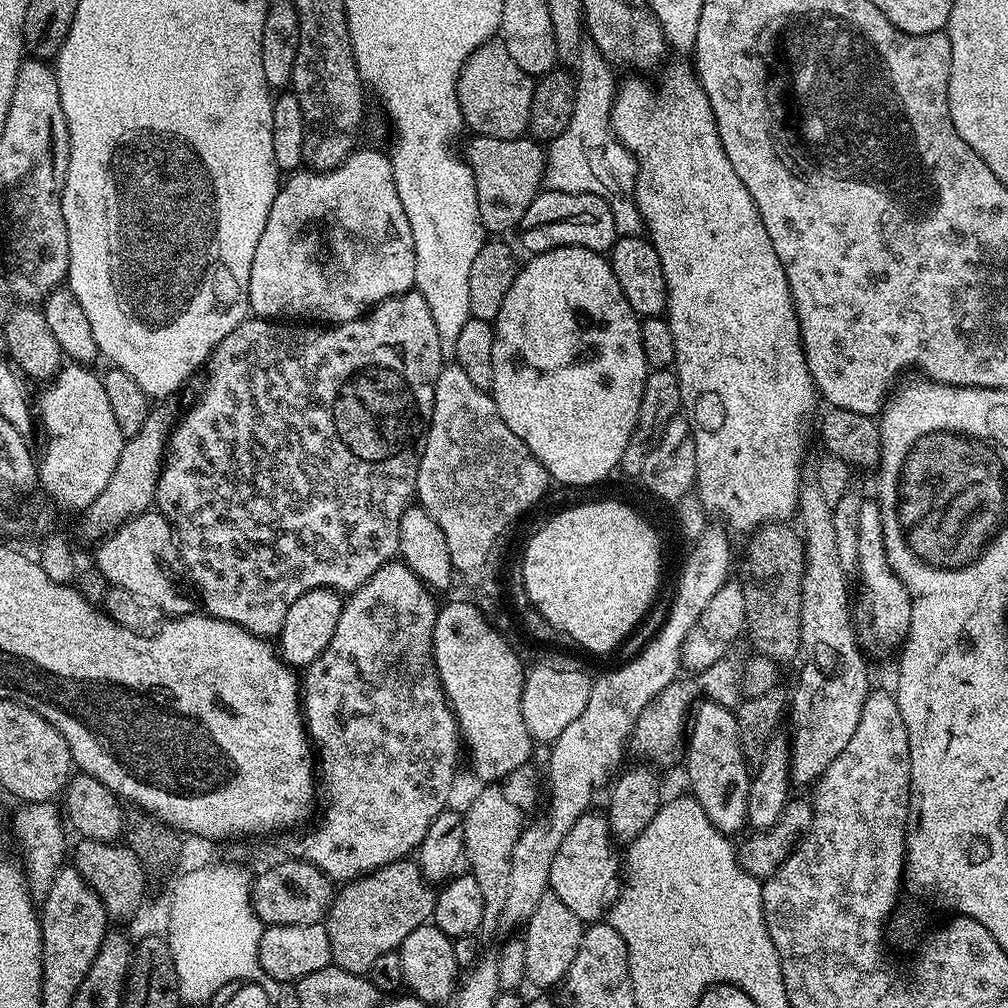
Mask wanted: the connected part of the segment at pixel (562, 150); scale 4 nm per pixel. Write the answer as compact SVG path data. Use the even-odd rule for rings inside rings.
M586 38L574 65L574 114L570 114L570 126L547 145L543 187L554 192L589 192L602 197L610 206L610 214L614 214L617 233L636 234L642 228L633 195L636 158L612 132L612 101L618 87L618 80L612 75L612 65L602 58L598 46Z

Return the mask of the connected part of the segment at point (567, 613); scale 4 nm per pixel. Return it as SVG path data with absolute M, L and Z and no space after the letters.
M616 500L580 504L558 513L529 538L520 576L524 579L527 603L540 611L551 626L569 635L573 645L581 644L588 652L608 652L635 630L660 588L660 540L628 504Z

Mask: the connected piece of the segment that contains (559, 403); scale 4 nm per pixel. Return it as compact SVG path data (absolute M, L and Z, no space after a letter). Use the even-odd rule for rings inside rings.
M557 246L545 252L537 252L528 259L532 260L525 264L523 261L517 271L514 286L506 290L506 298L502 298L502 310L498 310L494 321L494 382L490 395L498 406L498 414L502 414L502 422L506 422L506 426L510 426L510 430L522 438L530 454L538 458L555 483L557 480L560 484L596 484L619 469L622 454L636 435L636 419L650 371L648 359L642 350L641 321L630 302L626 302L626 294L622 294L622 286L618 286L618 278L614 278L611 263L601 253L585 248Z

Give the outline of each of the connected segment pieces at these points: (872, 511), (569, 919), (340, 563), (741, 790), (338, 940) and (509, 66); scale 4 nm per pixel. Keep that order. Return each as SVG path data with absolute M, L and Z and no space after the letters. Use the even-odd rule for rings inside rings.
M865 499L862 514L858 517L858 577L864 583L864 621L859 621L858 636L863 647L899 649L908 639L912 596L906 586L894 574L886 558L886 546L882 538L880 505L875 499Z
M551 890L544 895L542 902L534 906L534 914L529 918L522 932L526 946L527 983L537 984L537 989L548 990L551 984L559 985L570 970L570 962L574 962L574 954L578 954L578 946L584 937L585 925L573 914Z
M415 290L404 292L401 296L391 296L390 299L383 300L382 303L377 304L367 314L362 314L357 320L351 320L345 324L305 326L300 322L277 322L272 318L249 318L242 321L234 330L230 330L230 334L226 334L226 338L222 338L222 342L218 342L218 346L208 358L206 371L203 373L203 375L205 374L204 389L201 390L200 397L197 398L196 404L189 406L188 413L181 420L179 417L175 421L168 437L168 447L164 453L164 466L160 469L154 501L155 507L159 512L172 523L172 531L176 533L176 543L180 549L180 563L183 571L191 583L192 580L196 583L197 589L195 588L195 591L198 593L199 603L200 600L204 603L203 611L207 615L226 622L234 622L238 626L242 626L242 630L246 630L255 636L276 638L279 637L284 625L286 610L290 610L290 606L294 606L294 602L298 602L298 598L302 598L302 594L306 594L315 588L331 588L332 591L341 594L357 592L372 577L374 570L378 570L383 564L387 564L389 560L397 559L400 519L414 500L420 455L424 452L424 440L428 436L428 427L432 421L432 411L434 410L434 386L436 385L438 374L444 368L445 363L446 357L442 354L442 346L438 342L438 330L434 326L434 318L430 315L430 308L426 306L426 298L422 298L422 294Z
M705 699L697 703L690 720L690 731L686 736L686 747L682 765L688 771L690 795L706 810L706 818L714 822L719 832L745 831L748 822L750 786L754 776L748 767L750 761L740 745L738 722L733 709L715 700Z
M412 858L395 860L386 866L375 868L373 872L365 872L363 876L347 881L341 888L344 889L335 893L326 915L332 963L342 970L361 974L367 974L370 966L374 966L378 954L397 951L410 930L418 930L418 926L429 923L436 905L437 889L421 874L419 863Z
M489 42L483 44L462 66L460 77L456 83L458 106L465 125L478 136L489 136L499 140L518 140L528 132L528 119L530 118L530 102L534 98L536 89L533 77L525 74L522 66L510 58L503 42Z

